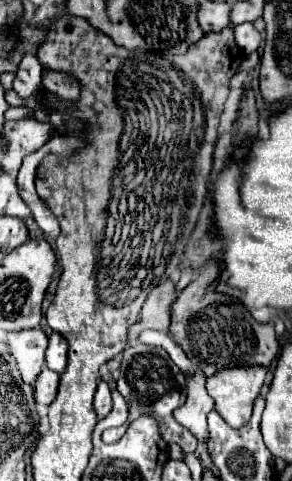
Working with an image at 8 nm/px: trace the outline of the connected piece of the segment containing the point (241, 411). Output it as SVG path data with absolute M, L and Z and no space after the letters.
M224 368L206 382L208 394L216 402L216 412L232 428L242 428L252 414L252 402L260 394L266 368Z

